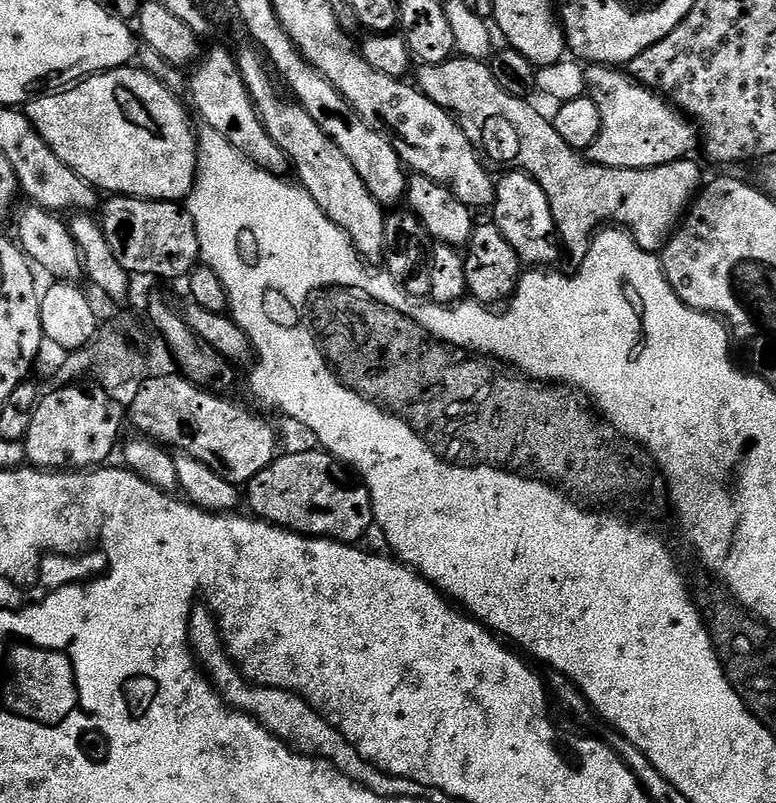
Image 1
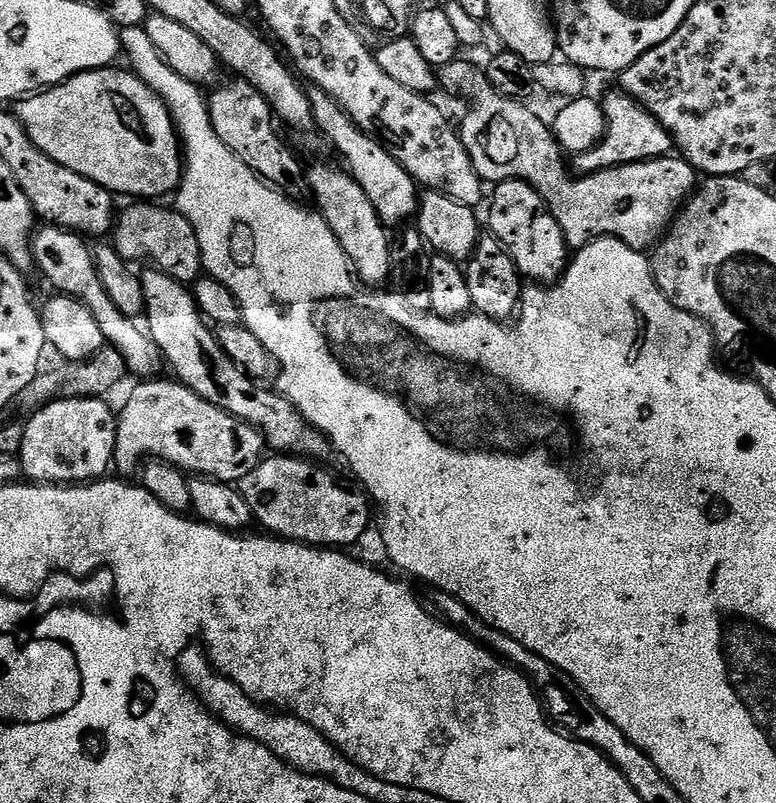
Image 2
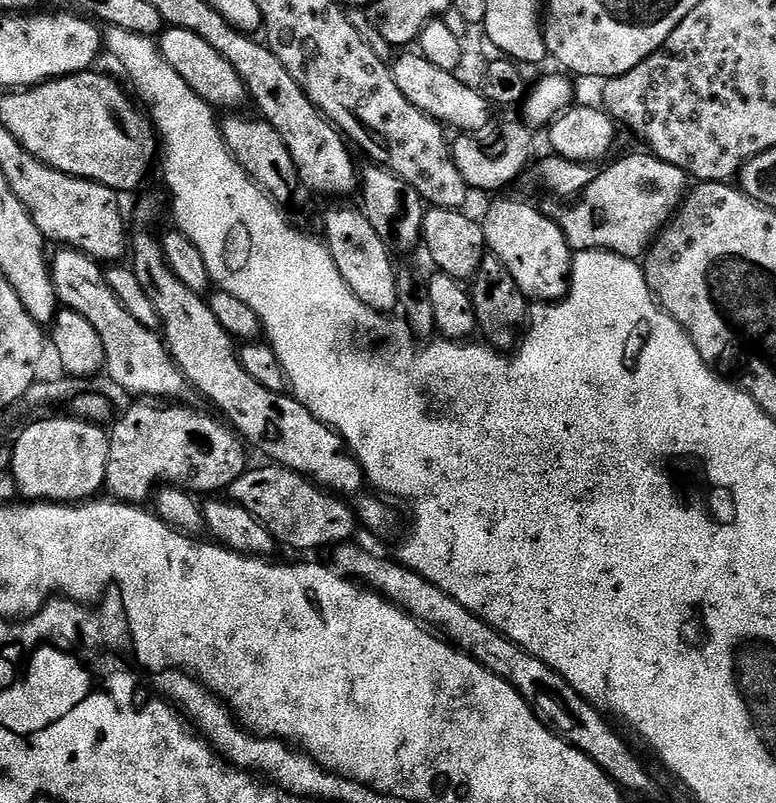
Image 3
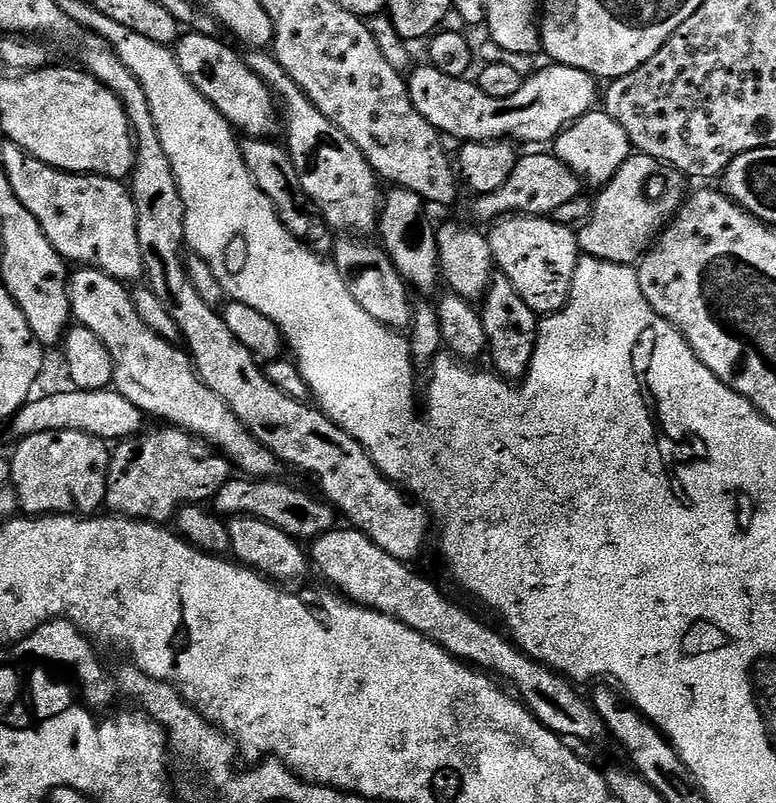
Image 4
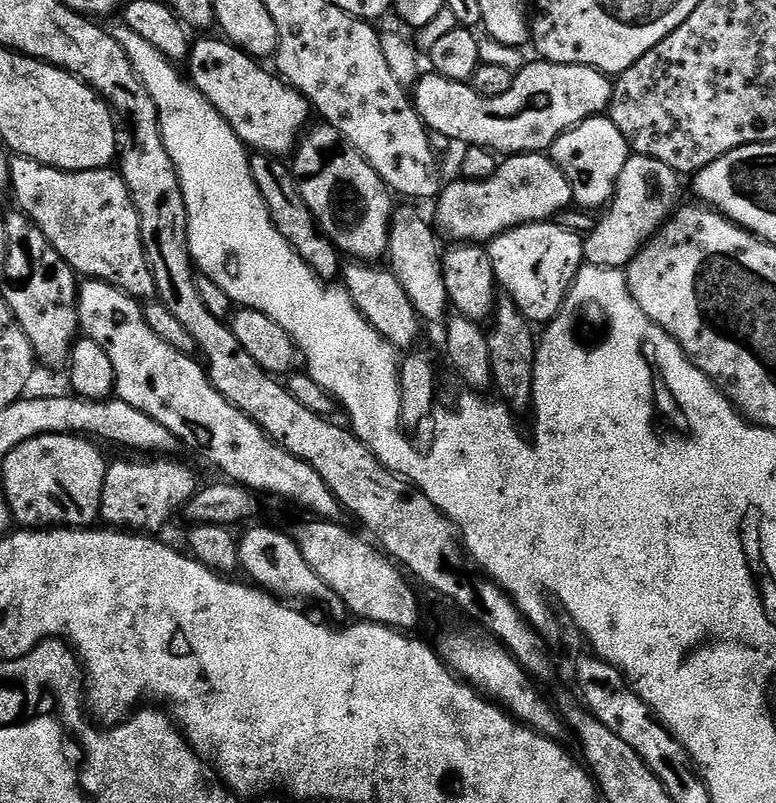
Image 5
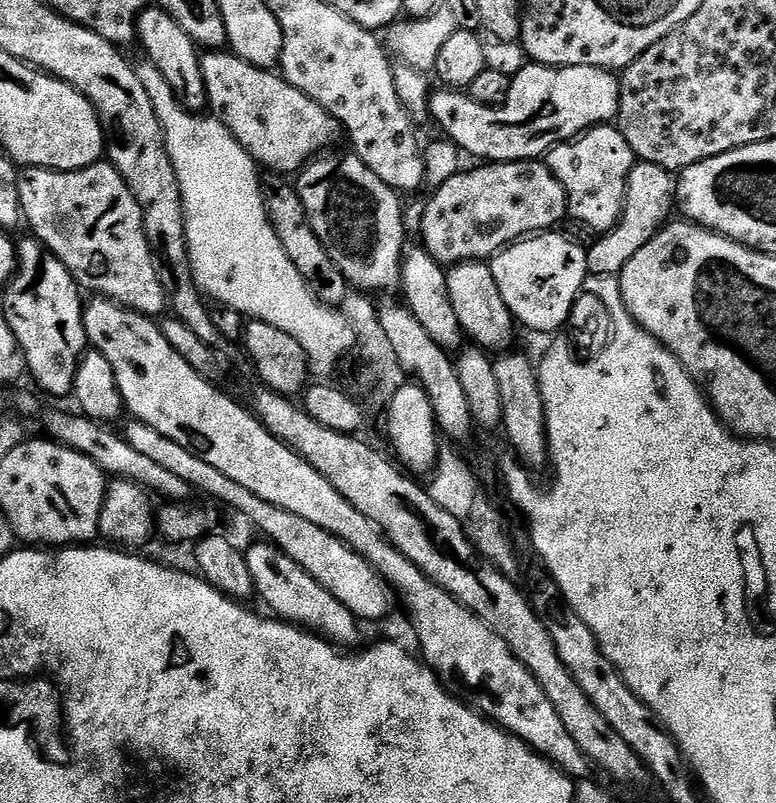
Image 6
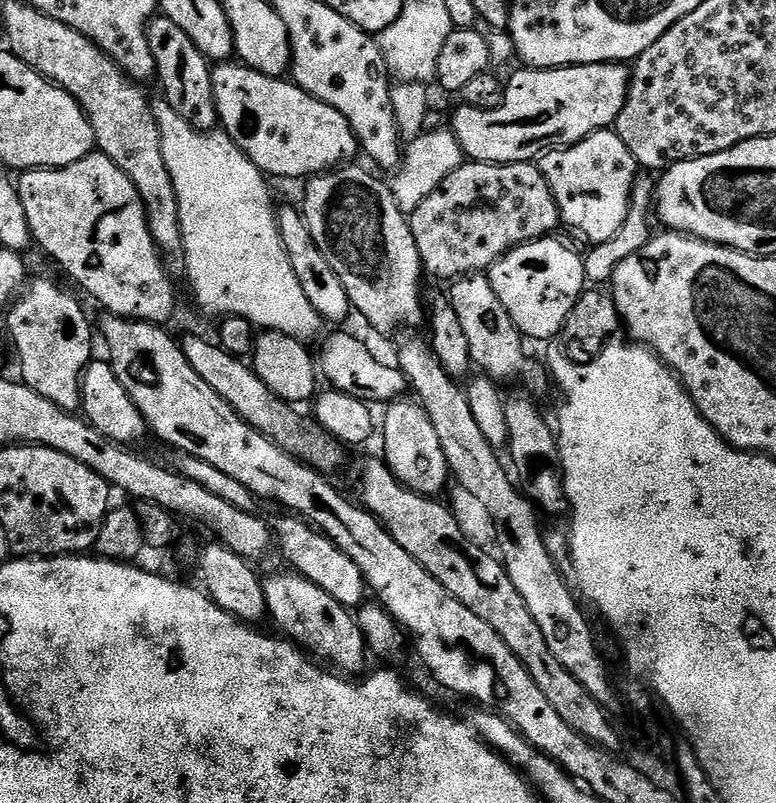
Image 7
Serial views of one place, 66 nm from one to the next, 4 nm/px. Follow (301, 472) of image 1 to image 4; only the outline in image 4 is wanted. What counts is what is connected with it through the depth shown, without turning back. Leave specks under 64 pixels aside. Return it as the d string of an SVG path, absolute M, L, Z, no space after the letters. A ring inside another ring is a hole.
M230 478L220 487L214 497L215 511L221 517L253 516L262 522L270 522L270 526L278 526L286 534L301 542L311 542L321 532L329 532L334 526L334 509L323 499L311 496L281 478Z

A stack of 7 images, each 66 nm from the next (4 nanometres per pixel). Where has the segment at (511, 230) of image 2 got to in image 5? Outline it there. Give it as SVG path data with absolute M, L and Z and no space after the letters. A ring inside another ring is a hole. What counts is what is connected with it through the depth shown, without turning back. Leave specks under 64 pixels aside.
M560 222L523 224L495 236L487 245L497 285L508 291L507 299L514 301L521 314L536 326L547 325L560 315L576 275L585 263L583 239L556 223Z

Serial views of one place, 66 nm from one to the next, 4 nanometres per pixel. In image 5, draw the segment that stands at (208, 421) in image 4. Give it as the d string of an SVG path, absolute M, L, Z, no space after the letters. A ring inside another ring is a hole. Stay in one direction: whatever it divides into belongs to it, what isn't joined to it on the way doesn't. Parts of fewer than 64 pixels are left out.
M85 279L76 293L76 313L80 319L80 332L87 339L98 342L98 346L106 350L114 366L116 375L114 392L119 399L130 402L130 406L162 422L162 426L166 426L170 434L180 439L185 449L193 448L196 452L204 452L205 458L214 467L221 468L228 475L225 477L229 481L241 484L243 488L251 488L257 494L265 492L268 496L281 496L282 499L289 500L290 503L297 504L300 508L309 508L313 517L333 522L341 519L341 506L334 498L330 486L322 482L318 470L314 470L314 466L302 462L294 454L280 448L249 416L242 414L242 410L234 407L213 386L208 378L205 365L199 359L193 358L189 353L174 350L174 346L158 338L158 334L154 334L154 330L150 330L150 326L144 320L141 301L129 296L122 289L115 288L112 284L101 280Z

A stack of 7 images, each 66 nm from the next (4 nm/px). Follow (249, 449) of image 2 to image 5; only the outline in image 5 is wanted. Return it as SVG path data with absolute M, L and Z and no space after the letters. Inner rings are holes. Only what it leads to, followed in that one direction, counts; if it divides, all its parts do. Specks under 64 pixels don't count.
M176 458L112 460L102 482L100 520L109 529L133 534L160 534L172 515L179 513L198 491L196 476Z

